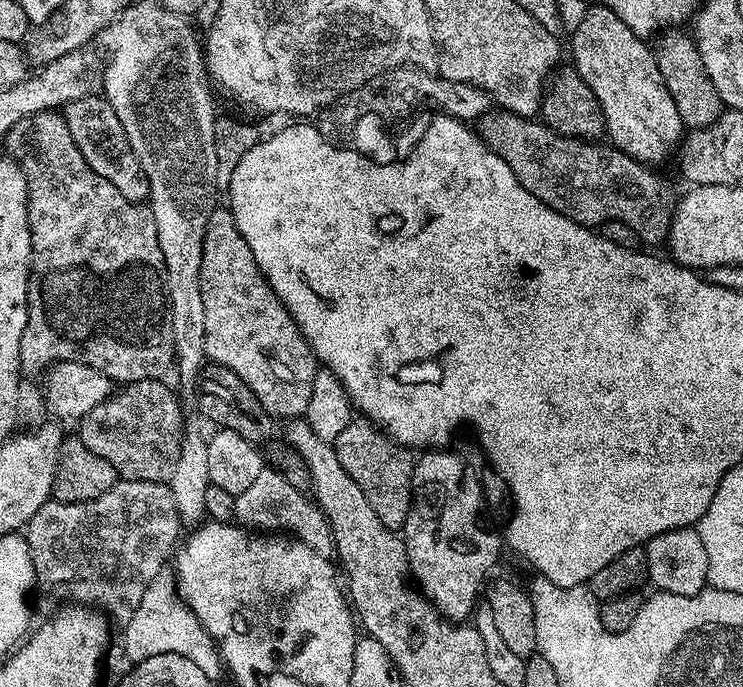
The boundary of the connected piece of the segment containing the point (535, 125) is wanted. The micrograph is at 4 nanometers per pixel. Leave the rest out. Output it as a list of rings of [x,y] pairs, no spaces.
[[[489,110],[475,121],[474,131],[491,152],[498,154],[498,158],[502,158],[502,162],[506,162],[510,170],[514,170],[514,178],[518,178],[518,182],[522,182],[522,186],[526,186],[526,190],[530,190],[534,198],[550,206],[550,210],[558,210],[558,214],[591,229],[600,226],[596,224],[606,223],[607,220],[612,224],[625,224],[644,246],[663,245],[667,241],[676,213],[677,193],[672,193],[671,186],[654,173],[656,171],[649,165],[627,156],[619,148],[613,148],[611,143],[575,140],[558,134],[539,119],[503,110]]]

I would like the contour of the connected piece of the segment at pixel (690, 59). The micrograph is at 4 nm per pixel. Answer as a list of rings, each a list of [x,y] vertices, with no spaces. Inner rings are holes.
[[[679,27],[666,28],[655,37],[654,51],[658,70],[662,74],[662,82],[666,82],[666,90],[670,90],[670,98],[674,98],[678,106],[678,114],[685,129],[709,128],[725,111],[724,103],[718,90],[714,90],[714,82],[710,82],[710,74],[706,74],[706,66],[702,66],[702,54],[698,54],[695,39],[682,32]]]

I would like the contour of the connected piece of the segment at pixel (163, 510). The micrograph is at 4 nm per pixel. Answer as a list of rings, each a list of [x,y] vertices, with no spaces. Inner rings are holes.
[[[117,479],[116,484],[110,490],[106,490],[106,494],[102,494],[102,498],[94,498],[90,502],[67,504],[66,502],[58,502],[54,498],[49,499],[48,503],[42,506],[42,510],[38,510],[38,514],[34,514],[34,518],[30,520],[26,529],[30,558],[33,559],[34,574],[36,575],[36,584],[39,591],[49,592],[56,600],[73,600],[76,603],[73,605],[87,606],[92,610],[101,608],[105,613],[100,612],[109,621],[117,620],[117,625],[123,626],[130,622],[130,618],[134,618],[134,610],[138,610],[138,606],[142,602],[142,594],[146,594],[146,586],[150,586],[150,582],[154,582],[154,578],[165,571],[164,563],[167,560],[169,563],[170,557],[181,539],[180,528],[182,529],[182,521],[178,514],[178,506],[174,506],[174,494],[167,483],[159,484],[158,482]]]

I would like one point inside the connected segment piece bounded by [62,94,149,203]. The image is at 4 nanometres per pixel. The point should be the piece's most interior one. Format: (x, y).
(94, 126)

